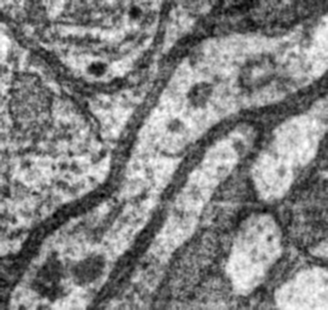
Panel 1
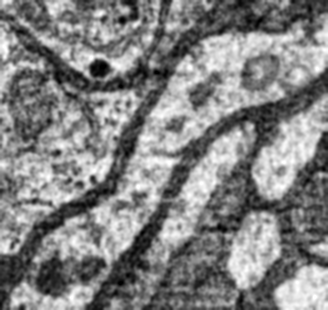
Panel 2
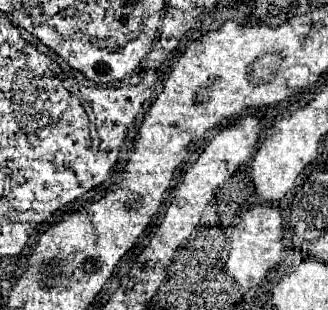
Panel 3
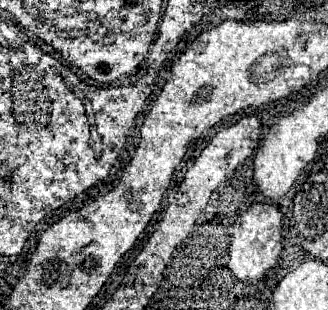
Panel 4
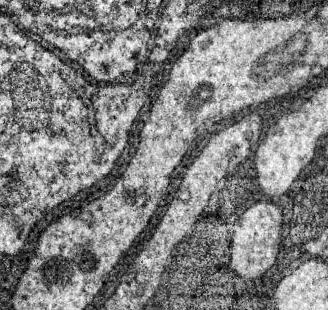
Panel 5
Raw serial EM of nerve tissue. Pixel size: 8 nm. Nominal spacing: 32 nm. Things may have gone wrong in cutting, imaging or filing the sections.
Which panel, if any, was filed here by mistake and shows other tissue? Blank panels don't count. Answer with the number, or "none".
none

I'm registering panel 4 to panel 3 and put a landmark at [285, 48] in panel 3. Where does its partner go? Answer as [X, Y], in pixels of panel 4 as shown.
[285, 48]

